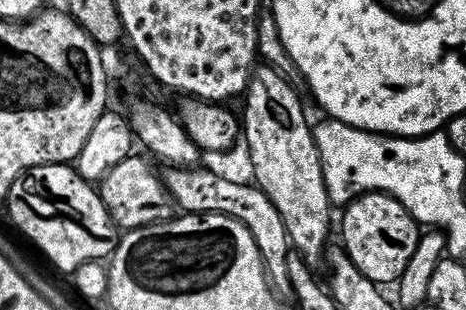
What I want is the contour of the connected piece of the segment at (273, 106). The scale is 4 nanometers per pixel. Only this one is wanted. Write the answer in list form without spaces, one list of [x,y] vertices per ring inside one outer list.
[[[258,65],[252,70],[248,88],[245,93],[246,107],[241,118],[241,135],[249,151],[249,163],[253,171],[254,184],[277,208],[282,215],[283,225],[292,246],[310,265],[317,264],[323,251],[323,245],[329,233],[331,217],[331,200],[324,187],[323,165],[320,163],[320,153],[316,149],[315,136],[310,122],[305,117],[303,107],[294,89],[273,69]]]

